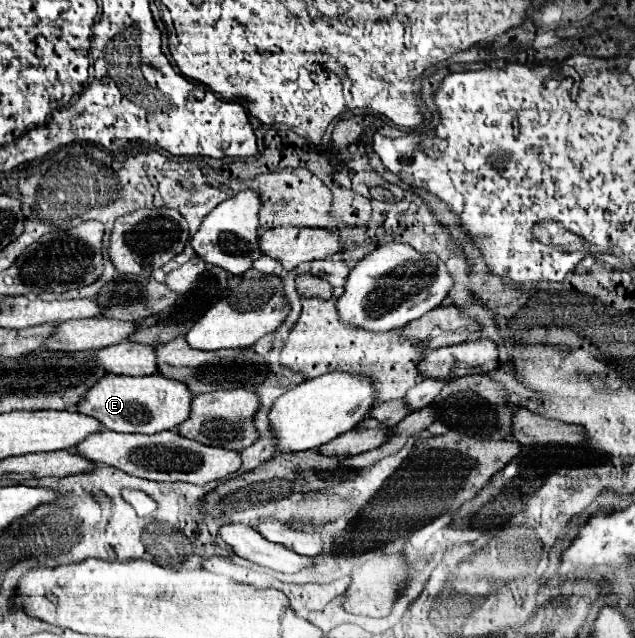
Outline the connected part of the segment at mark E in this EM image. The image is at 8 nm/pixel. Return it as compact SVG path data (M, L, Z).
M161 374L155 376L105 376L79 400L77 412L97 418L107 430L115 432L139 432L155 434L161 430L173 430L189 418L191 392L185 384L169 380Z

